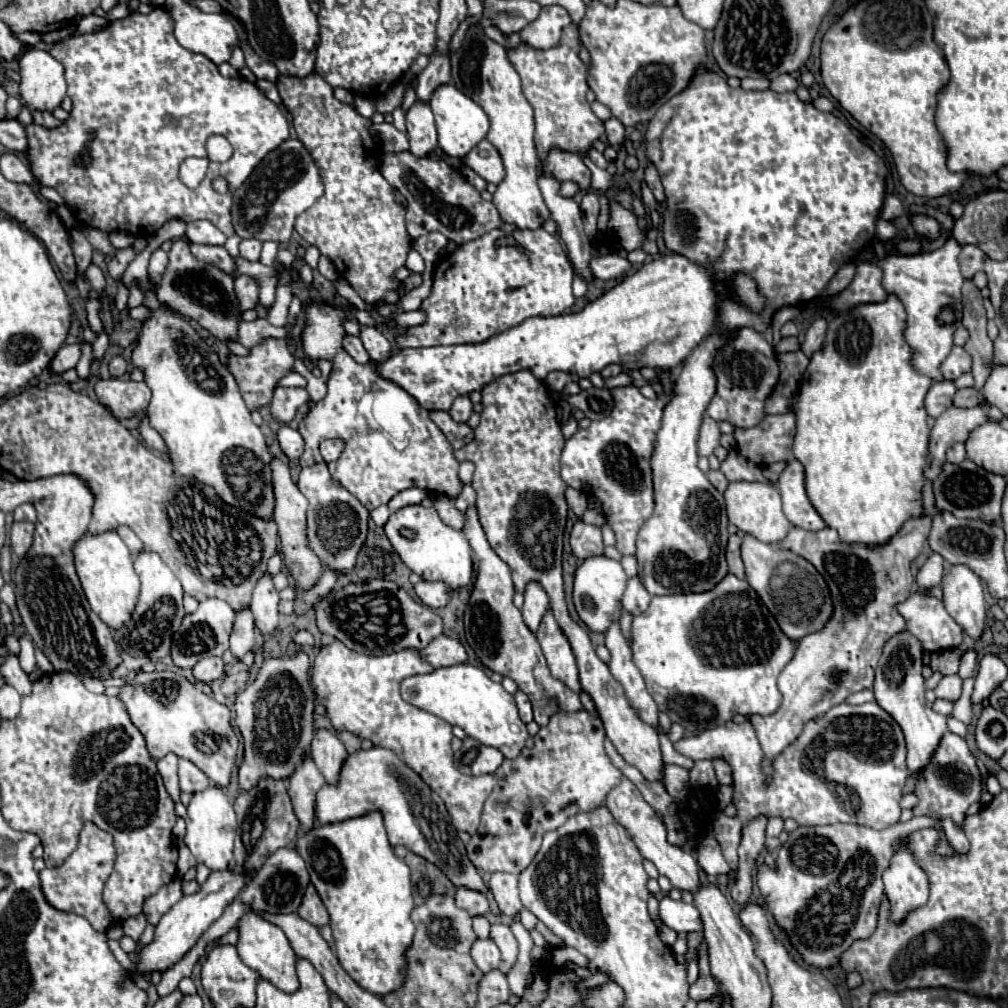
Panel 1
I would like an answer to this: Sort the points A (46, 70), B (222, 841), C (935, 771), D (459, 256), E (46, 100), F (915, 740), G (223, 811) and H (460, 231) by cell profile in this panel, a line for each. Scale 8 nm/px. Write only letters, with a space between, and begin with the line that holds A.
A E
B G
C
D
F
H

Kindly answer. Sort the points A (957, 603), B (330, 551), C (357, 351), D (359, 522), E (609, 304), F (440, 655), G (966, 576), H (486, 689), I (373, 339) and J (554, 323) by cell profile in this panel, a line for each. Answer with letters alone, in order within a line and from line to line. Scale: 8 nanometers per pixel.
A G
B D
C
E J
F
H
I

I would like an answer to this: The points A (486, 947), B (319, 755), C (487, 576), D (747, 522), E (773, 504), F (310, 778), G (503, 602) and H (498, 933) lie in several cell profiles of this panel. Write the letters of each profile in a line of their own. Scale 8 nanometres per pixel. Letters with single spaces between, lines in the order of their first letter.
A
B
C G
D E
F
H

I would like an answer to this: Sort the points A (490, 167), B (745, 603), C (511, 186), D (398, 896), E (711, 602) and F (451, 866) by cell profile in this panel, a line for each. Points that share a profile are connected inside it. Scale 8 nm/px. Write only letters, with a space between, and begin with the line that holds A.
A
B E
C
D
F

